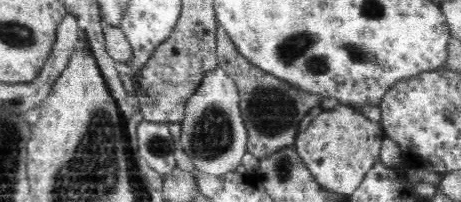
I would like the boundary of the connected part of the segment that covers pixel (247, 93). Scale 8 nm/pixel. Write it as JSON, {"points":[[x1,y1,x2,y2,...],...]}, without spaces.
{"points":[[219,24,216,25,216,55,218,66,235,81,241,94,240,111,248,134,247,152,255,158,262,159,275,152,277,148,293,145,295,134,299,132,299,122,325,97,298,89,255,66,239,53,234,41,227,35,226,28]]}

